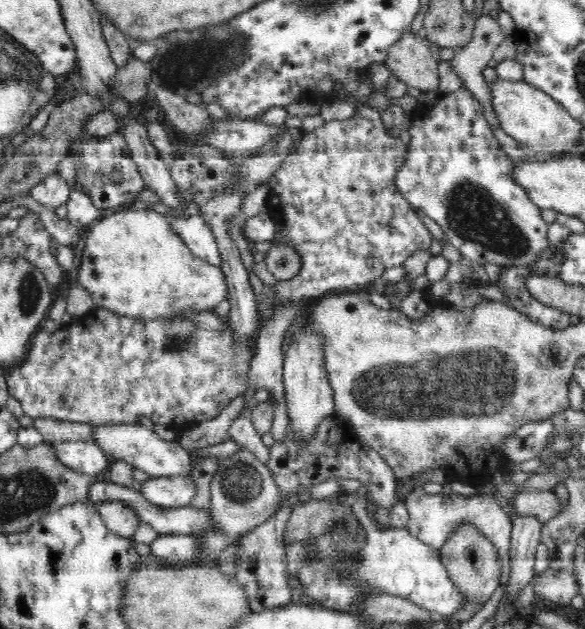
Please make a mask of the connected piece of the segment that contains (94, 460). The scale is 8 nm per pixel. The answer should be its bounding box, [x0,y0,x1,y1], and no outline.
[52,440,111,477]

